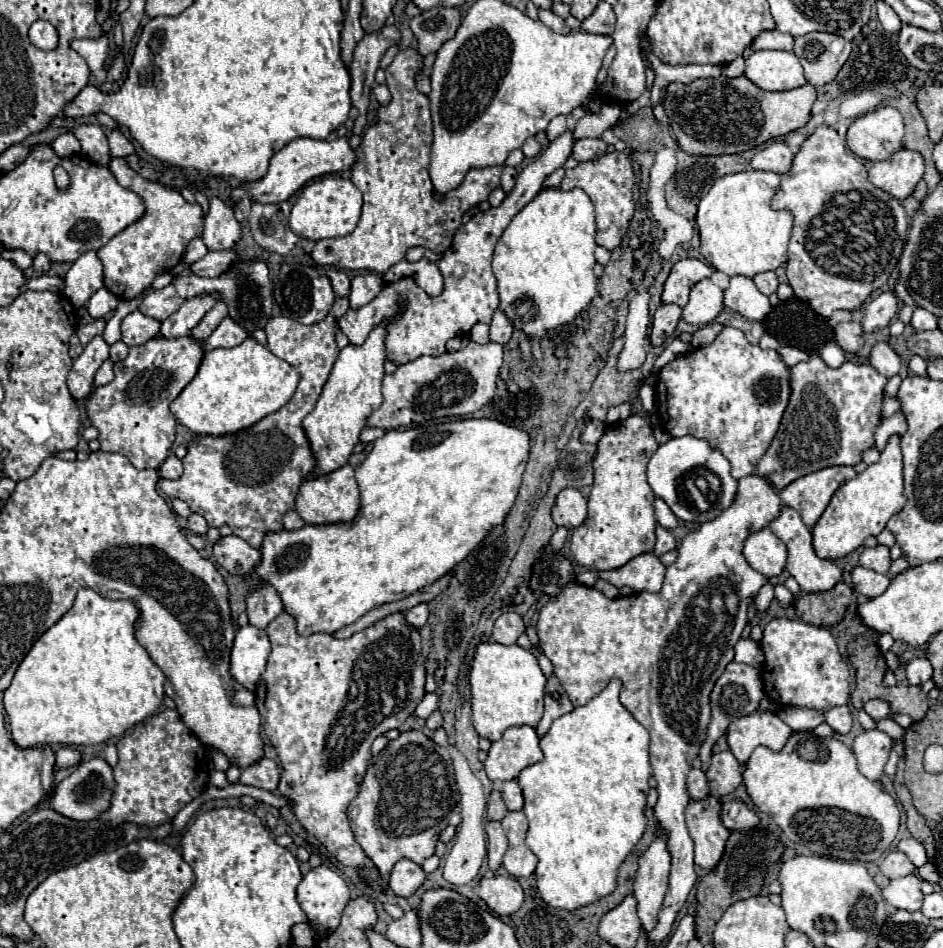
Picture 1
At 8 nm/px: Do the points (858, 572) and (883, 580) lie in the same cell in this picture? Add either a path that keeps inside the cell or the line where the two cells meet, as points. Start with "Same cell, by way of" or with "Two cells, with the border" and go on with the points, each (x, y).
Same cell, by way of (870, 582)

